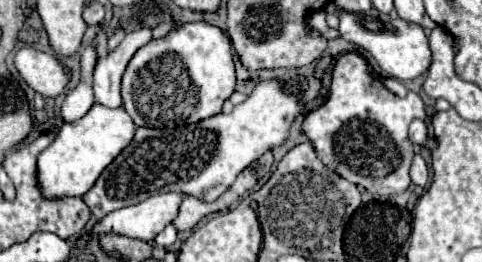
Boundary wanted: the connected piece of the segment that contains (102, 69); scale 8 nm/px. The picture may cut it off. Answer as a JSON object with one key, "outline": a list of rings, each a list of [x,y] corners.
{"outline":[[[136,30],[128,34],[122,44],[108,56],[100,58],[94,68],[94,102],[108,106],[108,108],[120,108],[120,80],[124,76],[124,70],[130,62],[130,58],[136,54],[136,50],[144,44],[148,44],[152,38],[150,30]]]}

